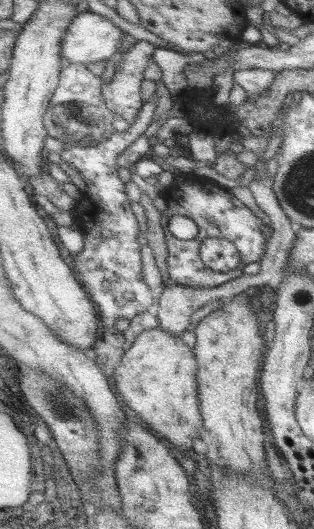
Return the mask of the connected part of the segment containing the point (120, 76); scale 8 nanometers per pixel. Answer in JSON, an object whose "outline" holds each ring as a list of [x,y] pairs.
{"outline":[[[137,41],[122,56],[113,79],[108,84],[103,83],[105,108],[129,124],[135,122],[144,101],[140,83],[145,79],[144,71],[151,65],[154,48],[147,41]]]}

